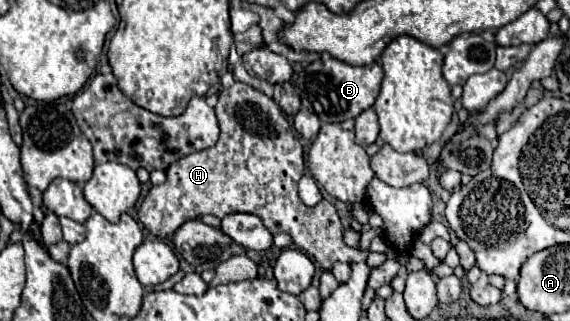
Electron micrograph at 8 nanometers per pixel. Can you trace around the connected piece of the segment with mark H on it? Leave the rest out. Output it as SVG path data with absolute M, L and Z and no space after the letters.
M234 82L220 92L216 116L220 122L220 140L208 150L192 152L172 162L166 170L166 182L152 186L140 204L138 220L150 234L168 238L186 220L194 220L202 214L224 218L232 212L248 212L262 218L270 232L290 234L294 244L310 258L318 260L324 270L330 270L338 260L346 264L364 262L370 252L386 253L392 249L384 235L376 236L368 250L348 248L342 240L344 228L336 208L326 200L308 208L298 198L296 184L306 170L303 146L272 98L248 84Z

